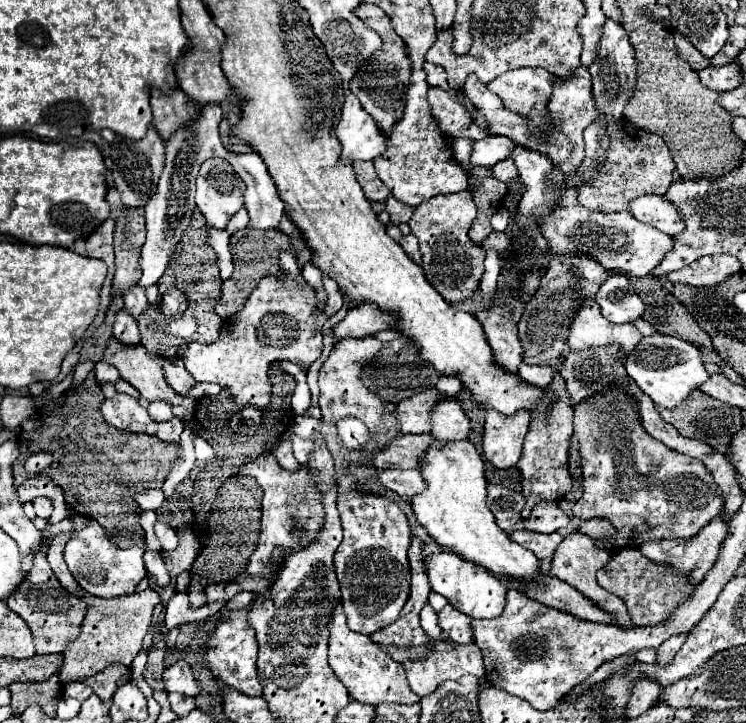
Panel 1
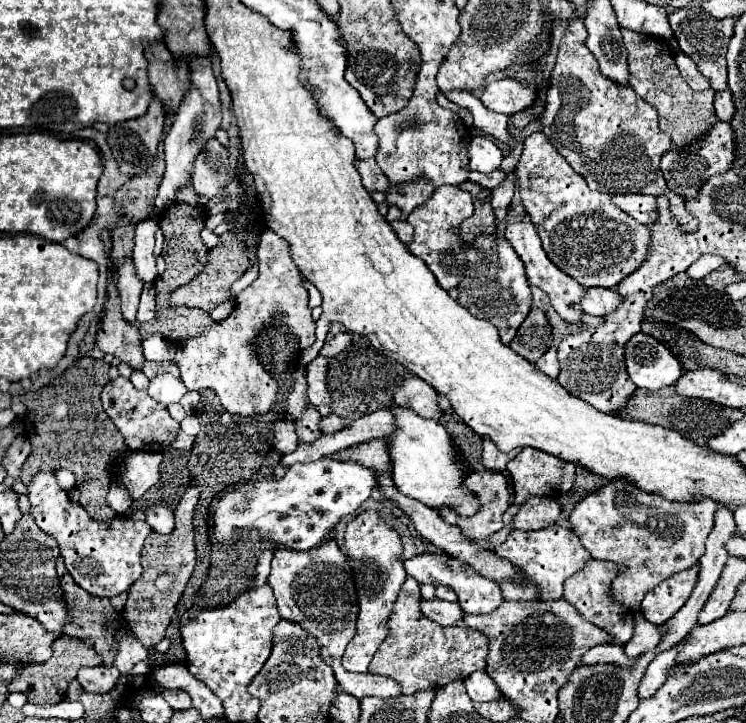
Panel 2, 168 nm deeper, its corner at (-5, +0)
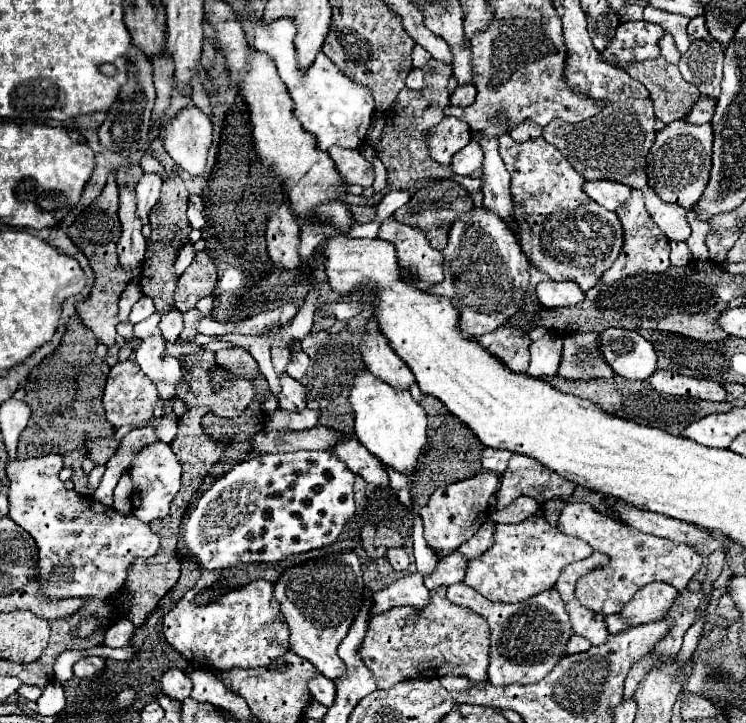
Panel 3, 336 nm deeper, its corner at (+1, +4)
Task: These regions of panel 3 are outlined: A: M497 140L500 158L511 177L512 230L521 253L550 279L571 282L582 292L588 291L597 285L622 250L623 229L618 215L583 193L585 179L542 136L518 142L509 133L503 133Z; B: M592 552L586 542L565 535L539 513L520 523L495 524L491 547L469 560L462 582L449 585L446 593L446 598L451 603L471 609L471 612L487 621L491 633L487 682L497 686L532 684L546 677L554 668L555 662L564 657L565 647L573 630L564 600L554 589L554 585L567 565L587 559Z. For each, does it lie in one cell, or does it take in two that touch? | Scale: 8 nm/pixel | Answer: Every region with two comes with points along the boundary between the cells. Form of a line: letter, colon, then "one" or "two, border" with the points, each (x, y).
A: one
B: two, border (461, 583), (475, 588), (492, 601), (509, 603), (525, 600), (543, 590), (553, 588)

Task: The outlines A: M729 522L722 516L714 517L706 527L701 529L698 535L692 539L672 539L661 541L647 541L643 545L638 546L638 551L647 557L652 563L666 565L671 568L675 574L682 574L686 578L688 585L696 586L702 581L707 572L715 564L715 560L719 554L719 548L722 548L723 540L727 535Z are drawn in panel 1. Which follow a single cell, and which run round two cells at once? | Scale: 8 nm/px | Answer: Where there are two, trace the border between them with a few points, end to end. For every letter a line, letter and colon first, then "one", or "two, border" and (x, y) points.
A: one

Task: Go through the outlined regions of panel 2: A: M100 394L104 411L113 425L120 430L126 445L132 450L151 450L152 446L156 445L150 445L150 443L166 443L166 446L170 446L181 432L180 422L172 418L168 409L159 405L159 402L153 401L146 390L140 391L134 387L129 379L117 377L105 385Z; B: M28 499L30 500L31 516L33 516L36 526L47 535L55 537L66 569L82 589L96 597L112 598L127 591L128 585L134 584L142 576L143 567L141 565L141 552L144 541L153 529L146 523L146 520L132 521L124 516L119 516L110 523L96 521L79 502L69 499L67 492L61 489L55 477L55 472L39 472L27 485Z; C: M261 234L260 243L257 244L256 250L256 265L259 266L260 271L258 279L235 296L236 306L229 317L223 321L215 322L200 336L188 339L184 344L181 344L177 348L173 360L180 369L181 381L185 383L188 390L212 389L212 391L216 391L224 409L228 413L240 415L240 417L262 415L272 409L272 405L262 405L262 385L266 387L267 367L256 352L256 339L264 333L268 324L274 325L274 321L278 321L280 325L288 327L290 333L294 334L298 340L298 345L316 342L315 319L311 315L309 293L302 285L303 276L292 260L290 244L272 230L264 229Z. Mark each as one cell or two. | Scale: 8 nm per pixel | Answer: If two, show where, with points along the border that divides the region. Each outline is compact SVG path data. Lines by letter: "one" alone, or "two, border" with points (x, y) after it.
A: one
B: one
C: one

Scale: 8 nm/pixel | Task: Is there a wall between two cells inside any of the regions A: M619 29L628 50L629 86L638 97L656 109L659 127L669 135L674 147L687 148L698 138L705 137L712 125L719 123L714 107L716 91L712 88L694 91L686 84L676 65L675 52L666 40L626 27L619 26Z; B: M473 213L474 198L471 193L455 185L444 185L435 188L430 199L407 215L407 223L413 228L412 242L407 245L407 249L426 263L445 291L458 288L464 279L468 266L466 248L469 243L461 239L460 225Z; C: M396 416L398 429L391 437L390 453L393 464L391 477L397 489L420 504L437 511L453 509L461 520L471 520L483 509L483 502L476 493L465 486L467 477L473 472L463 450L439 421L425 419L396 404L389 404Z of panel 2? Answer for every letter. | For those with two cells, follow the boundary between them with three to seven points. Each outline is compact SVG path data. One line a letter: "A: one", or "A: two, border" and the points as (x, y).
A: one
B: one
C: one

